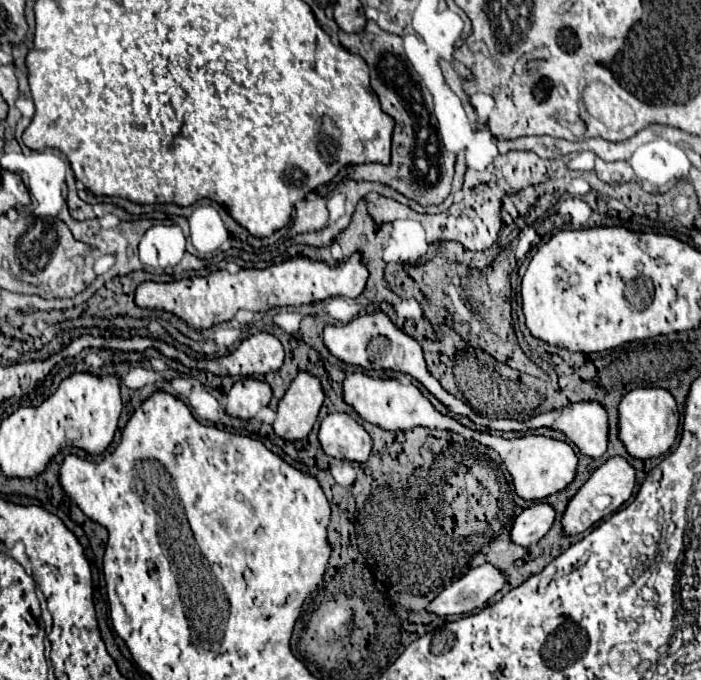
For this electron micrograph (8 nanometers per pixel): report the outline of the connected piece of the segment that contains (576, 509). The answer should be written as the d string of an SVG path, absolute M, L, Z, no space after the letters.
M625 457L607 459L599 469L595 469L595 473L589 477L589 481L569 501L569 505L563 513L563 531L569 535L587 531L601 519L615 513L625 501L629 501L629 497L633 495L633 489L635 489L635 467Z

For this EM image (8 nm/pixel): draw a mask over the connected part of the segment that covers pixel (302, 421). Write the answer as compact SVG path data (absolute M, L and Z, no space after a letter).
M299 371L279 401L277 419L273 423L275 433L289 441L305 439L317 421L323 401L325 393L321 379L309 375L309 371Z

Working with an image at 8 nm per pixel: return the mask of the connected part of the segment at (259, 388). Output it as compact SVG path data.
M255 377L239 379L227 393L227 413L241 419L251 419L273 397L273 389L267 381Z

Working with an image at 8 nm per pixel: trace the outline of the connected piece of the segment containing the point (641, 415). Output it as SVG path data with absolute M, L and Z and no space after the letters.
M639 387L629 391L619 403L619 439L625 443L631 457L651 459L665 455L677 439L677 429L679 409L675 397L667 389Z

